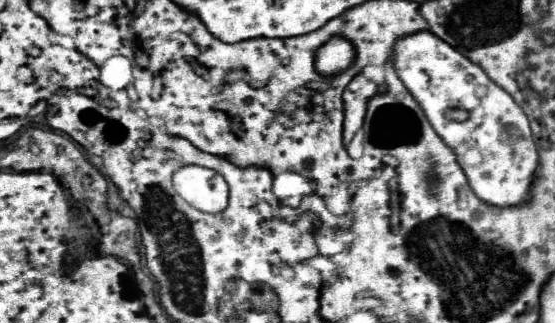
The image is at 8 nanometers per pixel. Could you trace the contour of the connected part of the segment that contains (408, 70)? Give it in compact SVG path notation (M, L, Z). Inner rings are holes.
M429 31L397 39L393 63L399 79L421 105L433 129L455 151L475 195L502 208L525 203L531 195L539 153L531 141L527 115L511 95L495 85L479 65Z

